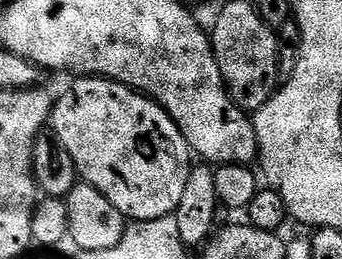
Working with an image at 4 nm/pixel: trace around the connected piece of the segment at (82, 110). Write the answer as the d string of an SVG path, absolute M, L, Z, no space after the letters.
M82 77L75 81L78 82L74 90L57 102L52 114L52 129L55 129L57 140L71 152L79 178L96 187L96 191L106 196L108 203L131 222L156 220L177 213L180 199L184 199L184 187L188 187L192 150L169 111L146 94L108 77Z

